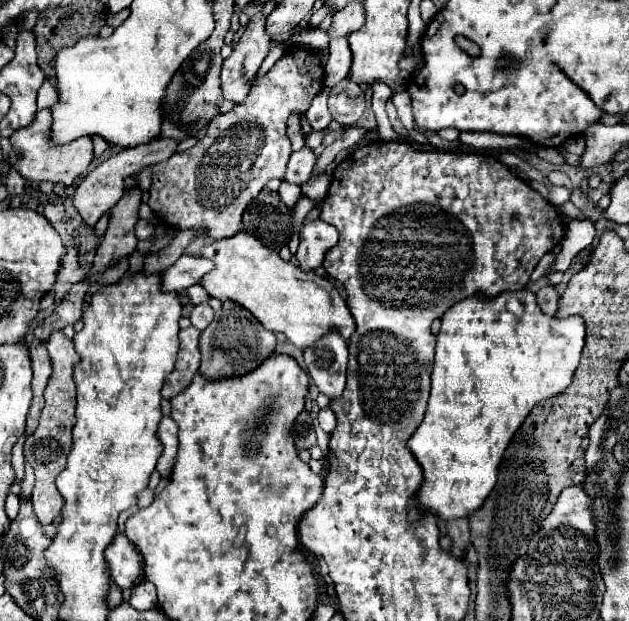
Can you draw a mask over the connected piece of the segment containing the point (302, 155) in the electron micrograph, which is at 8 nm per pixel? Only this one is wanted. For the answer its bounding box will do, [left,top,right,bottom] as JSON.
[285,148,317,184]

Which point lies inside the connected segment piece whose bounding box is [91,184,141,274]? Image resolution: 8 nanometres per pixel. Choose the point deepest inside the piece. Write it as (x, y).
(119, 240)

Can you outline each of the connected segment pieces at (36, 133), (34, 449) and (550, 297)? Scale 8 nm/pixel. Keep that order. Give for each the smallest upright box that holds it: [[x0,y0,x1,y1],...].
[[9,108,93,186],[25,332,79,524],[537,286,559,314]]

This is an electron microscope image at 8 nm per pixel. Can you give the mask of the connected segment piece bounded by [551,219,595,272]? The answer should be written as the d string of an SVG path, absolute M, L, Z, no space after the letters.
M571 220L569 226L567 226L567 236L565 240L561 242L563 248L561 248L561 254L557 256L555 264L553 264L553 270L559 270L559 272L565 272L573 260L575 254L579 254L583 248L591 246L595 238L595 226L594 223L585 220Z

